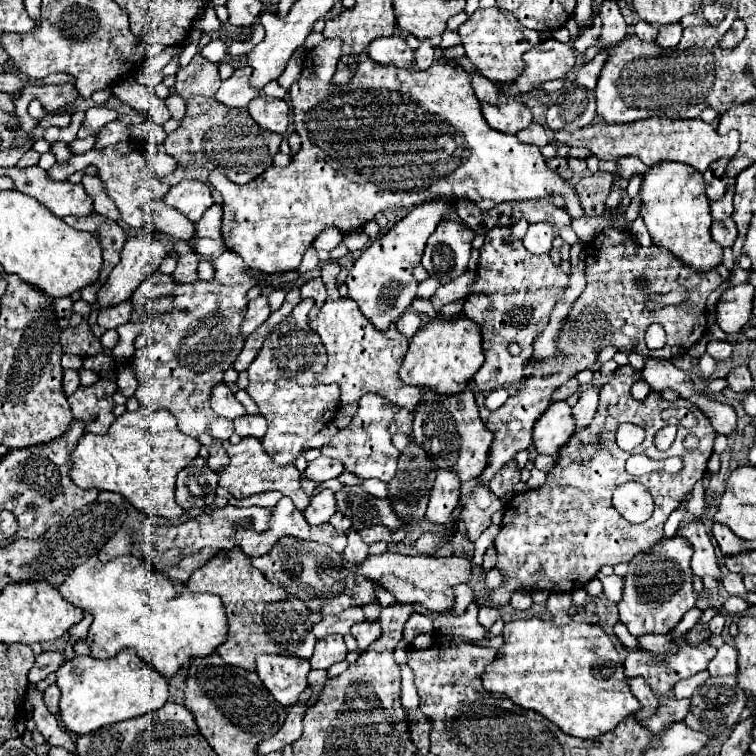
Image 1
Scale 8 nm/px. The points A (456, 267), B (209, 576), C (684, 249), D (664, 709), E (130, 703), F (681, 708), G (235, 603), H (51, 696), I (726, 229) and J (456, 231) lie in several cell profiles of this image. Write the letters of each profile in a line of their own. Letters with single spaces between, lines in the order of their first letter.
A J
B G
C
D F
E
H
I

